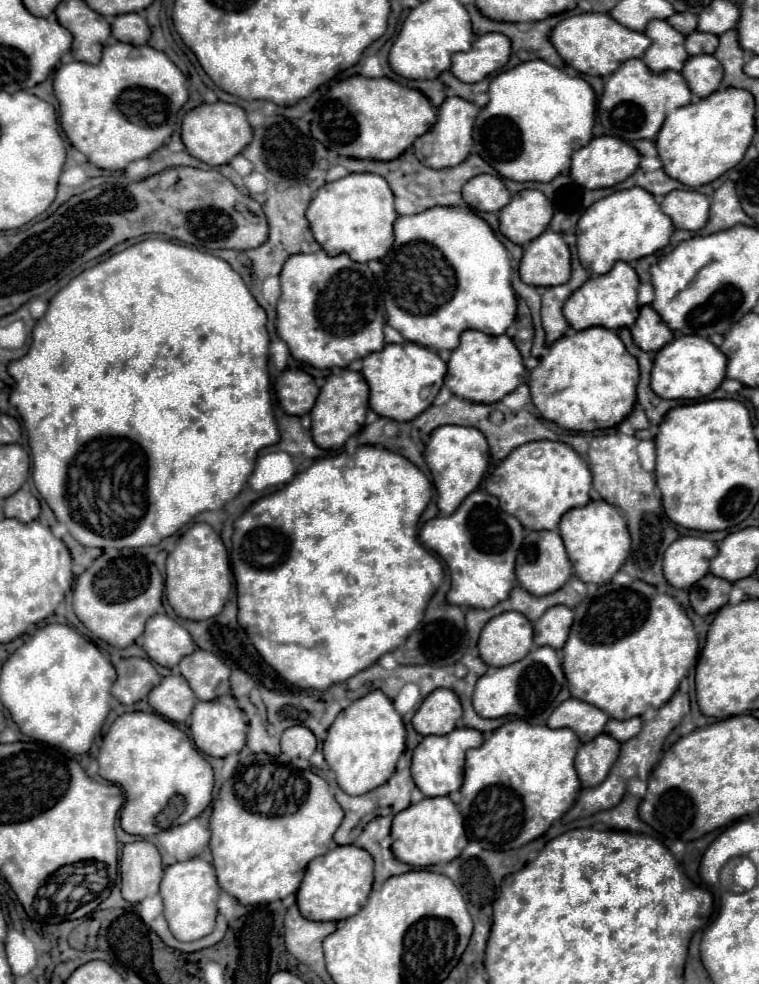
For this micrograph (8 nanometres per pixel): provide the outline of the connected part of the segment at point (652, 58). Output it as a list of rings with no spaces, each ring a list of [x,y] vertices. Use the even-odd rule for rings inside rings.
[[[667,20],[661,22],[649,22],[645,34],[651,38],[651,46],[643,56],[643,62],[653,72],[665,72],[675,70],[679,72],[689,58],[685,50],[685,36],[671,28]]]

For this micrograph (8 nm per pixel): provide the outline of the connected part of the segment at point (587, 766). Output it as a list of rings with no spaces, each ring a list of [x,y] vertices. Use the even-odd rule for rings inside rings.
[[[599,734],[593,742],[581,744],[575,758],[575,770],[581,780],[581,786],[599,786],[619,758],[619,750],[621,744],[615,738],[609,738],[609,734]]]

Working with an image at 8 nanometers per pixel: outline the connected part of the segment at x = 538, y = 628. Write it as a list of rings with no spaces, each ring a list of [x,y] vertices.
[[[553,606],[549,608],[535,624],[535,644],[537,646],[551,646],[563,648],[569,636],[569,628],[573,624],[573,612],[567,606]]]

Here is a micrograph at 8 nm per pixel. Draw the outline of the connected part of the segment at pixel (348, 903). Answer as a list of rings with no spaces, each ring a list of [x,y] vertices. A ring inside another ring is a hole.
[[[337,846],[335,850],[309,862],[297,892],[297,906],[309,920],[345,920],[365,906],[373,886],[373,858],[357,846]]]

